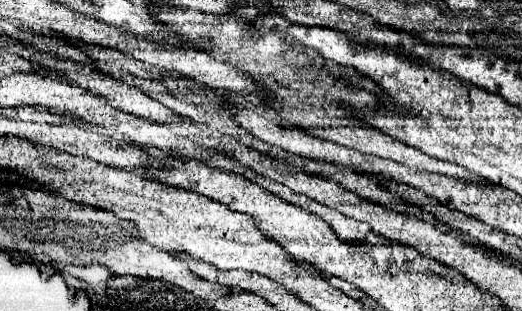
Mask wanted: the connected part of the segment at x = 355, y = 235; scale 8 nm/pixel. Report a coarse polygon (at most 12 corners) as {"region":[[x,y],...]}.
{"region":[[309,203],[313,215],[331,225],[341,241],[363,241],[371,227],[321,203]]}

